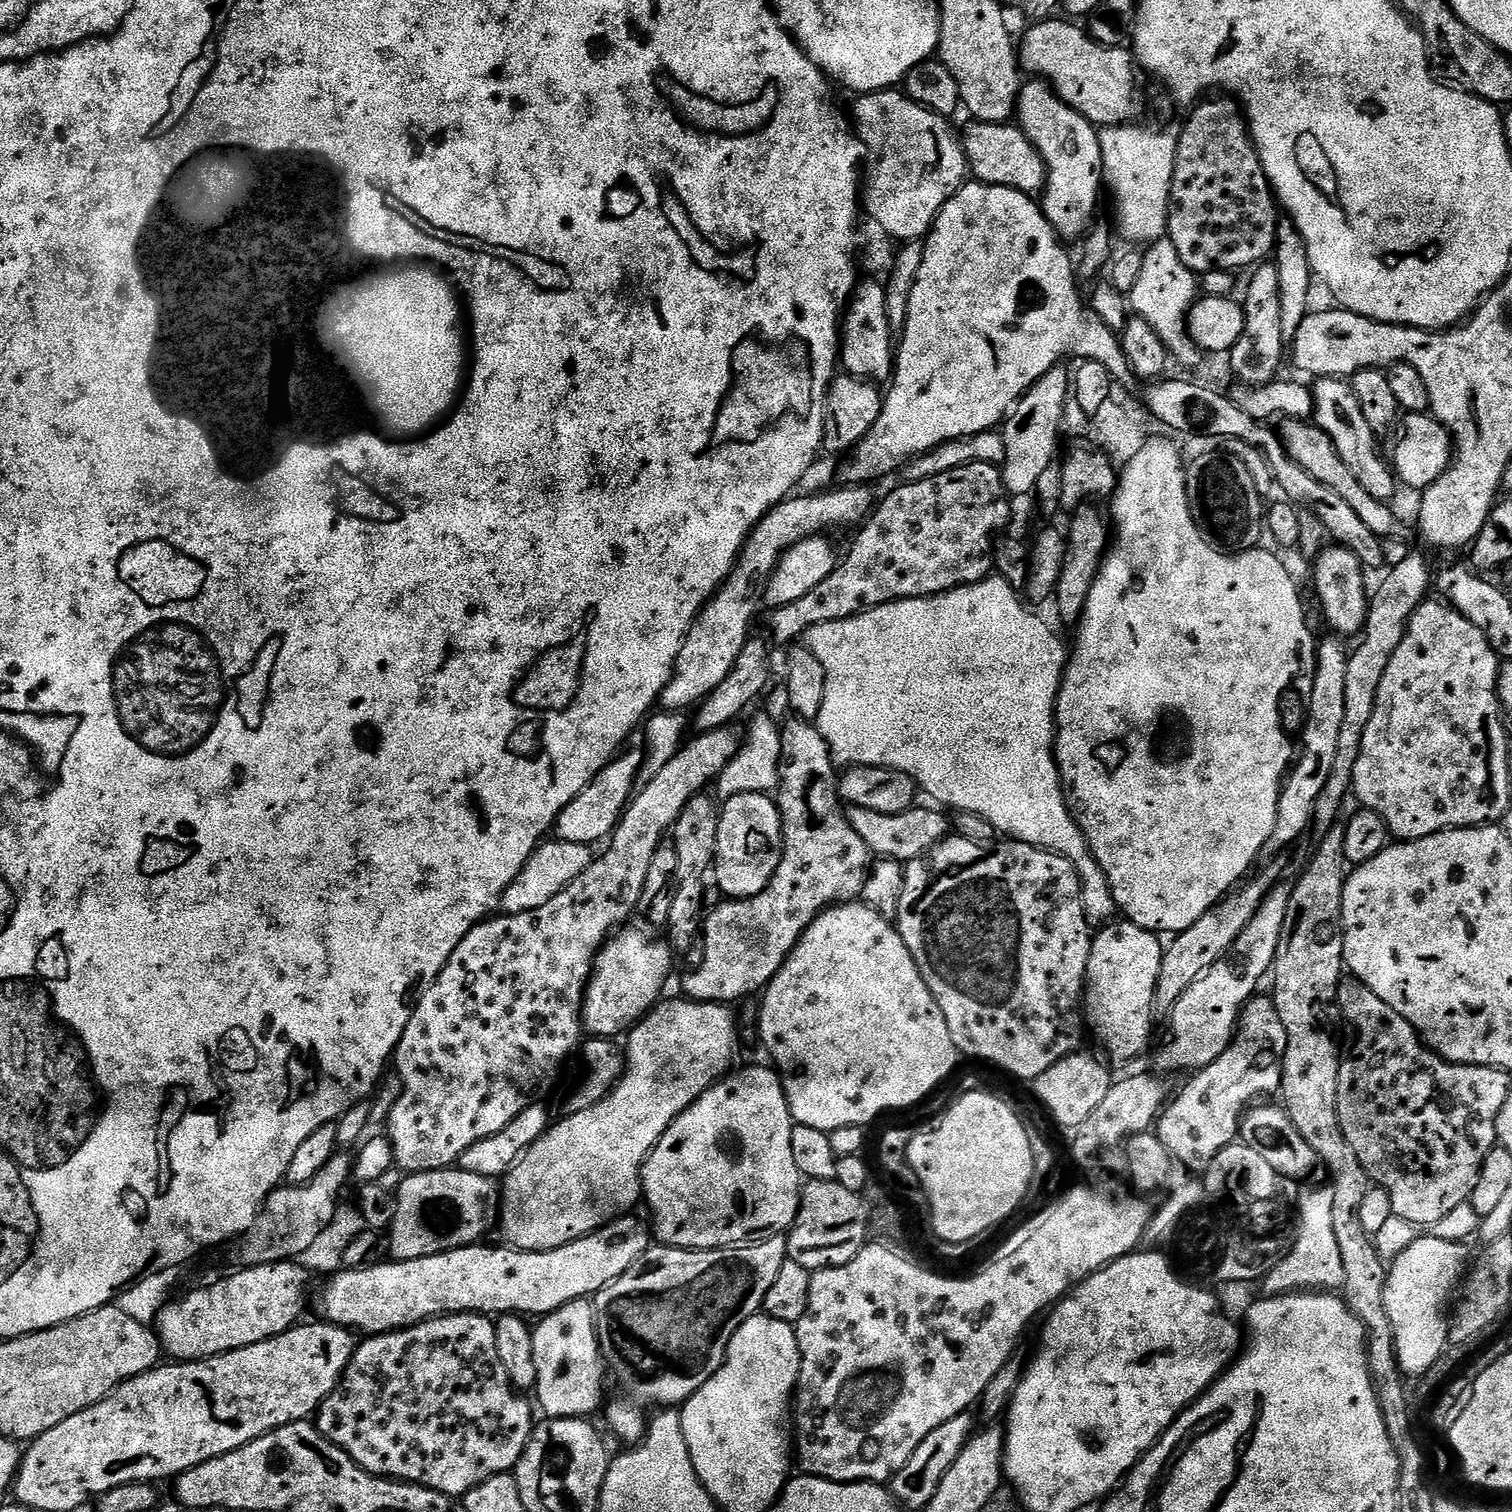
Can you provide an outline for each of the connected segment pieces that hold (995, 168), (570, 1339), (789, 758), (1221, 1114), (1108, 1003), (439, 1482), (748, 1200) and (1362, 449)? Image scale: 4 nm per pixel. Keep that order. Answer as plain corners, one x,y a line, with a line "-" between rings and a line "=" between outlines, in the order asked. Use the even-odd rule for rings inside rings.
981,120
969,125
969,128
962,132
962,143
971,175
979,183
1018,190
1033,198
1043,193
1048,177
1046,162
1042,162
1042,154
1038,154
1034,142
1026,138
1021,128
1012,122
991,124
=
581,1298
579,1300
572,1300
568,1304
563,1304
556,1312
549,1312
539,1321
540,1325
535,1325
532,1328
532,1341
534,1342
534,1366
538,1366
538,1378
536,1379
536,1386
534,1395
540,1399
540,1404
544,1407
543,1415
548,1418
555,1418
558,1416
579,1416
581,1418
591,1417
591,1412
596,1412
605,1403
604,1400
604,1371
606,1365
602,1355
602,1344
596,1341
596,1327
598,1328
597,1321
594,1319
594,1308
587,1299
=
789,718
784,721
780,730
780,737
782,738
780,787
774,796
776,806
780,809
780,823
784,826
784,853
780,859
780,865
778,866
778,870
774,870
774,878
770,878
770,882
766,886
766,890
762,890
762,894
754,894
749,900
725,899
723,901
725,904
718,905
713,912
711,909
711,911
703,917
702,948
704,944
704,953
700,956
700,965
684,980
683,995
689,1000
697,1000
703,1004
723,1004
725,1006
732,1006
735,1005
735,1000
744,1002
752,998
755,992
756,995
763,993
764,989
767,988
770,981
774,978
774,974
778,974
778,970
782,970
782,966
786,962
788,955
794,950
796,944
802,938
804,931
820,917
820,913
837,904
847,904
855,901
857,897
860,896
862,886
866,882
866,874
870,867
870,853
866,842
862,842
862,838
858,838
858,833
854,830
854,826
850,826
850,822
848,821
845,805
840,799
838,765
836,761
832,759
830,746
826,742
826,738
822,738
819,728
816,727
813,721
799,718
=
1257,994
1244,1006
1238,1021
1238,1031
1232,1045
1210,1066
1200,1069
1191,1077
1188,1086
1163,1109
1158,1120
1160,1141
1168,1147
1168,1152
1189,1170
1207,1169
1209,1164
1223,1148
1237,1139
1246,1109
1255,1105
1261,1098
1279,1093
1284,1073
1284,1055
1288,1046
1286,1026
1282,1026
1280,1011
1276,1009
1271,995
=
1123,918
1103,925
1093,935
1082,1007
1087,1027
1091,1035
1093,1032
1104,1043
1104,1048
1108,1051
1107,1063
1113,1069
1128,1068
1131,1064
1138,1063
1152,1044
1152,1011
1157,1011
1158,1008
1156,987
1160,982
1160,971
1164,962
1165,945
1160,944
1160,940
1157,933
1148,932
1142,926
1131,924
=
455,1312
401,1332
361,1339
338,1386
320,1403
314,1423
362,1470
463,1498
482,1482
503,1472
511,1473
522,1458
532,1437
534,1419
531,1406
520,1396
512,1387
506,1366
502,1366
502,1358
498,1358
495,1323
478,1312
=
775,1067
744,1068
733,1071
714,1085
702,1098
698,1098
689,1108
678,1117
662,1134
644,1164
642,1173
642,1196
648,1200
648,1208
652,1211
651,1223
654,1225
654,1236
661,1245
669,1248
690,1248
693,1250
707,1250
709,1248
734,1248
749,1244
763,1244
771,1236
787,1233
796,1216
800,1213
800,1197
802,1195
802,1175
794,1162
794,1151
791,1145
791,1132
794,1125
792,1115
788,1109
788,1099
784,1093
784,1084
780,1081
780,1073
=
1344,378
1317,379
1312,388
1312,400
1314,423
1332,439
1338,455
1353,472
1354,478
1358,478
1359,484
1374,498
1385,502
1395,501
1396,488
1398,489
1396,473
1387,459
1380,460
1380,452
1376,449
1377,429
1366,422
1366,414
1362,414
1362,406
1358,406
1358,398
1351,383

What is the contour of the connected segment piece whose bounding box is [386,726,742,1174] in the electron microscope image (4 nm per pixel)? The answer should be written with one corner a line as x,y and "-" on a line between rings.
729,726
693,735
680,752
674,754
674,758
670,758
670,763
655,776
654,782
650,782
650,786
646,786
646,790
633,795
628,807
624,810
620,824
612,831
611,837
607,841
608,849
601,856
599,853
593,858
590,866
586,866
586,870
582,870
582,874
578,874
578,878
574,878
574,882
570,882
570,886
566,886
566,890
562,890
562,894
555,896
551,902
538,906
538,910
526,910
522,914
513,916
496,914
487,920
481,920
479,924
472,927
470,934
466,934
466,938
462,938
462,942
458,942
454,954
450,954
446,966
440,971
438,978
429,988
425,988
420,993
416,1006
412,1010
410,1022
406,1022
406,1030
394,1053
394,1071
402,1078
402,1094
398,1098
398,1102
394,1102
394,1110
390,1110
386,1135
388,1141
392,1143
392,1159
395,1167
401,1168
401,1173
429,1172
453,1167
462,1158
462,1154
466,1154
466,1150
470,1150
470,1146
474,1146
476,1142
482,1142
484,1138
490,1138
492,1134
498,1134
500,1130
506,1130
506,1126
510,1126
510,1122
514,1122
514,1118
518,1118
518,1114
522,1114
522,1110
526,1110
531,1104
543,1101
545,1099
543,1096
548,1096
555,1090
564,1063
571,1058
572,1051
575,1048
577,1051
582,1044
580,1032
585,1031
582,1019
584,991
588,988
589,978
592,977
592,966
596,963
596,953
608,943
617,929
631,921
628,919
631,918
632,911
641,907
640,899
646,874
649,873
650,862
654,859
655,851
665,843
666,837
671,833
676,819
682,814
682,810
690,802
690,798
701,795
707,789
704,787
708,783
709,787
720,777
722,770
726,770
726,766
734,758
734,754
738,754
742,736
734,729
735,727

